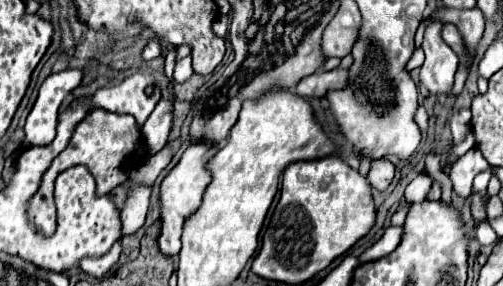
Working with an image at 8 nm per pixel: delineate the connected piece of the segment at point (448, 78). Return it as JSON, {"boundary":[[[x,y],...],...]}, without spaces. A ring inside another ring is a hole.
{"boundary":[[[436,18],[426,26],[422,40],[422,50],[426,60],[420,68],[420,82],[434,96],[450,94],[454,84],[454,74],[458,68],[458,56],[442,40],[440,32],[442,32],[442,22]]]}

